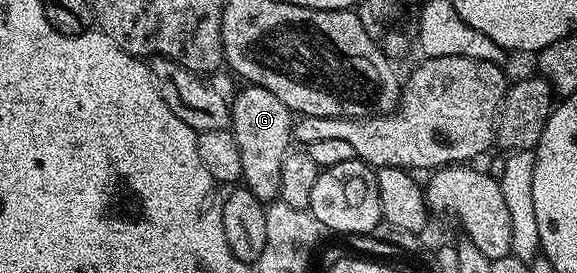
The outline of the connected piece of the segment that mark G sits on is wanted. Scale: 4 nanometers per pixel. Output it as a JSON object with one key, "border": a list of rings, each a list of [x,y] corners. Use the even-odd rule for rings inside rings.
{"border":[[[253,85],[243,88],[230,103],[229,126],[229,130],[234,133],[240,179],[256,198],[274,201],[278,199],[280,189],[280,169],[284,165],[284,157],[292,147],[292,132],[296,119],[288,105],[284,105],[284,101],[276,97],[276,93],[268,93],[268,89]]]}

